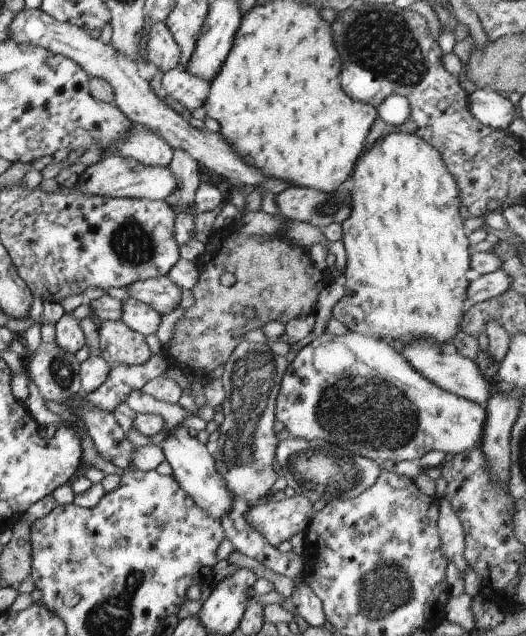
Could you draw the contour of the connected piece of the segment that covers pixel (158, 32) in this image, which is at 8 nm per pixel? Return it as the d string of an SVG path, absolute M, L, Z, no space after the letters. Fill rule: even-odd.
M154 22L146 39L146 57L163 73L178 66L180 51L163 22Z

